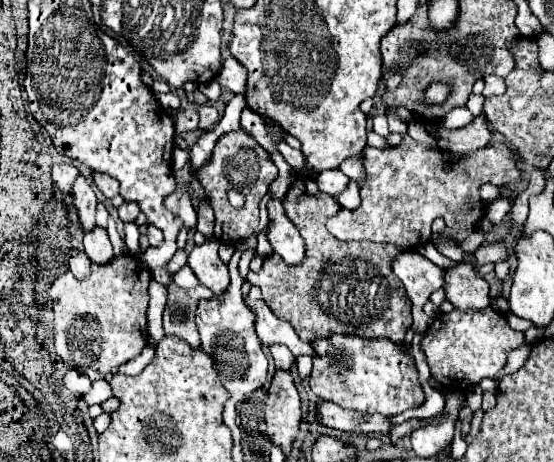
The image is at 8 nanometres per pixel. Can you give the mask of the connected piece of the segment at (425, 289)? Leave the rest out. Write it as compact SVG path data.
M404 251L392 261L394 273L404 283L406 293L412 301L412 329L414 333L426 331L426 313L422 313L422 305L430 299L430 295L444 287L444 269L434 265L430 259L420 255L418 251Z

